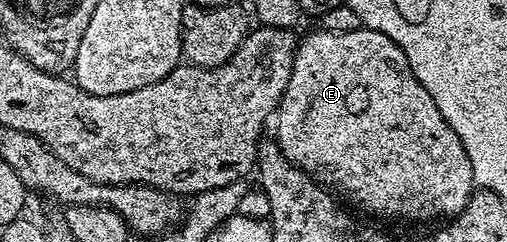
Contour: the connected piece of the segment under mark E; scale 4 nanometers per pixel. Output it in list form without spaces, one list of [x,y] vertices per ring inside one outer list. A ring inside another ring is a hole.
[[[364,27],[355,31],[347,31],[346,33],[326,33],[324,31],[316,31],[310,37],[302,36],[300,38],[297,54],[293,60],[293,70],[291,71],[291,79],[287,83],[284,95],[281,96],[281,104],[277,107],[275,114],[275,125],[277,121],[277,134],[275,140],[280,145],[287,160],[293,165],[298,165],[310,177],[316,179],[320,184],[328,187],[330,190],[336,191],[338,194],[346,193],[351,200],[357,201],[357,205],[361,209],[366,209],[369,213],[374,213],[377,217],[398,217],[401,221],[429,221],[432,217],[445,217],[441,219],[452,219],[463,211],[463,207],[469,198],[475,192],[473,183],[473,172],[471,171],[471,159],[467,159],[467,151],[463,147],[463,143],[459,143],[459,135],[455,135],[455,131],[451,131],[451,127],[447,123],[447,119],[443,119],[443,115],[439,115],[439,107],[435,107],[435,99],[431,99],[431,95],[427,95],[427,87],[423,87],[423,83],[419,83],[419,79],[415,79],[415,75],[411,71],[411,63],[407,63],[407,55],[403,55],[403,51],[391,39],[387,39],[387,35],[383,35],[374,29],[366,29]]]

